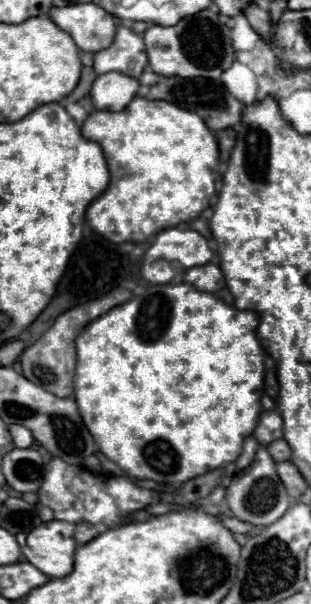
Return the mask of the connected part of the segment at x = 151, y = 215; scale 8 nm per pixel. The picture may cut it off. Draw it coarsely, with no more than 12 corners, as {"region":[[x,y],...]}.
{"region":[[134,97],[92,111],[108,189],[86,221],[142,243],[212,205],[204,119]]}

